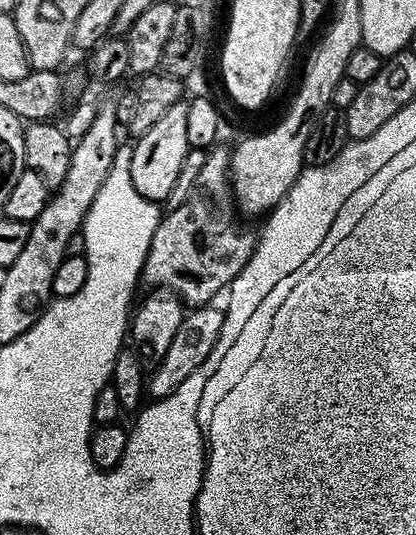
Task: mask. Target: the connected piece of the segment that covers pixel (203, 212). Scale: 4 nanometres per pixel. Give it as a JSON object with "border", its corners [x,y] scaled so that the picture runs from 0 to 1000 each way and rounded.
{"border":[[[519,271],[493,288],[486,316],[466,336],[466,353],[457,353],[457,368],[428,383],[428,391],[404,394],[370,428],[370,443],[361,450],[361,465],[351,473],[351,488],[341,508],[341,529],[356,540],[382,540],[411,548],[454,576],[498,574],[512,564],[519,550],[546,546],[558,529],[582,510],[582,503],[601,488],[615,469],[618,434],[596,424],[577,424],[579,404],[565,372],[558,368],[553,340],[553,282],[543,273]]]}

